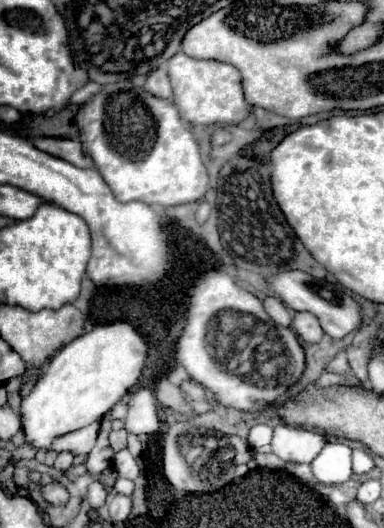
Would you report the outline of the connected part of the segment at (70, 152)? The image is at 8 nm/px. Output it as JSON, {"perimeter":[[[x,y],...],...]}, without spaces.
{"perimeter":[[[40,137],[32,141],[38,149],[60,157],[76,167],[94,167],[94,161],[84,153],[82,143],[74,141],[74,139],[56,139],[56,137]]]}

